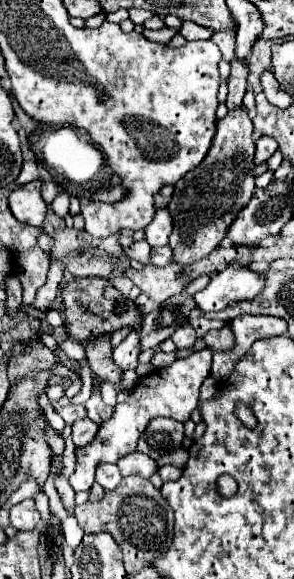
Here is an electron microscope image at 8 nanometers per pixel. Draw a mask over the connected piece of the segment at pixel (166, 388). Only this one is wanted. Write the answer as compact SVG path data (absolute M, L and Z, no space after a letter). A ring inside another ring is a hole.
M205 348L187 358L175 360L167 368L153 370L149 376L139 378L137 384L141 384L141 386L135 386L135 390L127 396L127 400L123 404L115 406L113 416L101 424L95 440L85 448L77 448L77 468L69 476L69 484L73 486L73 490L75 492L91 490L91 486L95 482L95 466L99 466L99 462L117 464L119 458L135 452L139 436L145 432L147 424L153 418L165 416L165 418L173 418L177 422L187 422L191 412L197 408L199 388L201 388L203 380L211 374L211 356L213 356L213 352L209 348Z

